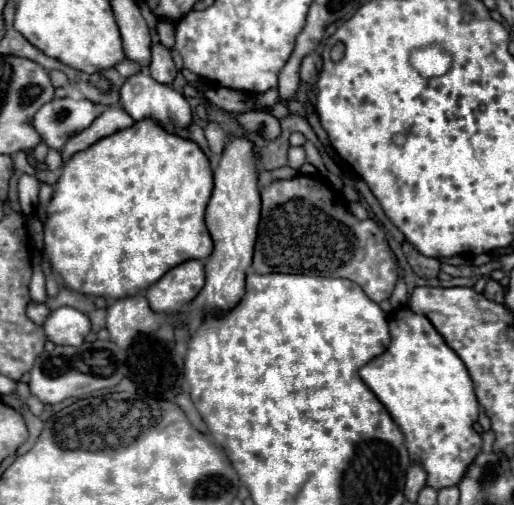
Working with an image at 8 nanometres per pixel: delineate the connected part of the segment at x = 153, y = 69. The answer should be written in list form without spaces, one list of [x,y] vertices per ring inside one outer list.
[[[154,44],[152,46],[152,64],[150,64],[148,72],[160,84],[168,84],[170,86],[174,82],[178,70],[174,68],[170,52],[162,44]]]

